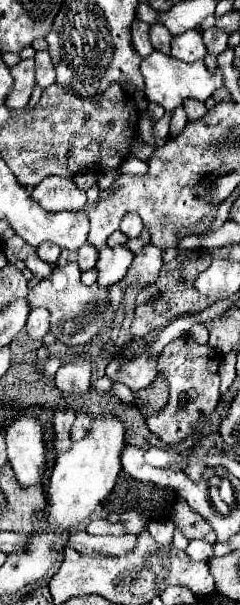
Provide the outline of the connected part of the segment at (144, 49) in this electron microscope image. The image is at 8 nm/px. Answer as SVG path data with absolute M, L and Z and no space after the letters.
M139 19L133 23L133 31L131 31L133 33L133 47L137 49L137 53L141 57L147 57L153 51L153 45L151 45L151 39L149 39L149 27L151 25L147 25Z

